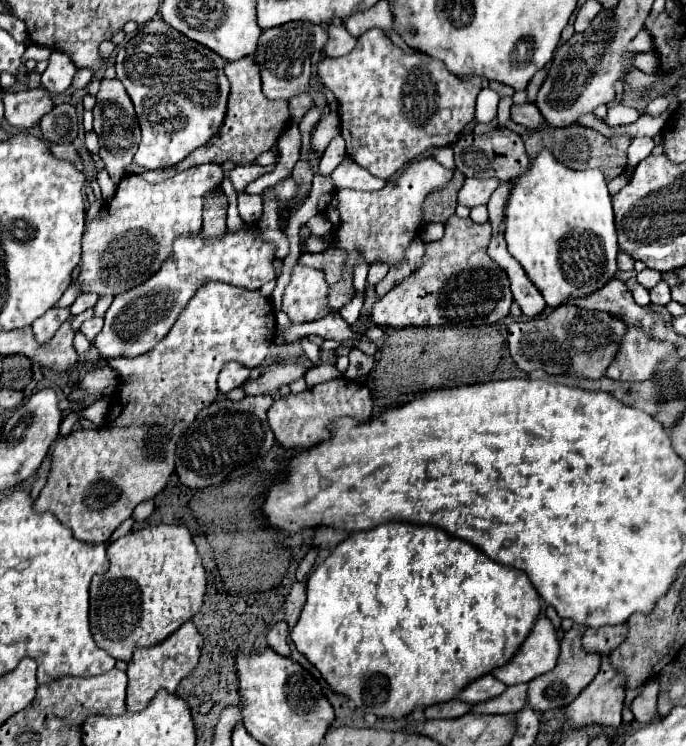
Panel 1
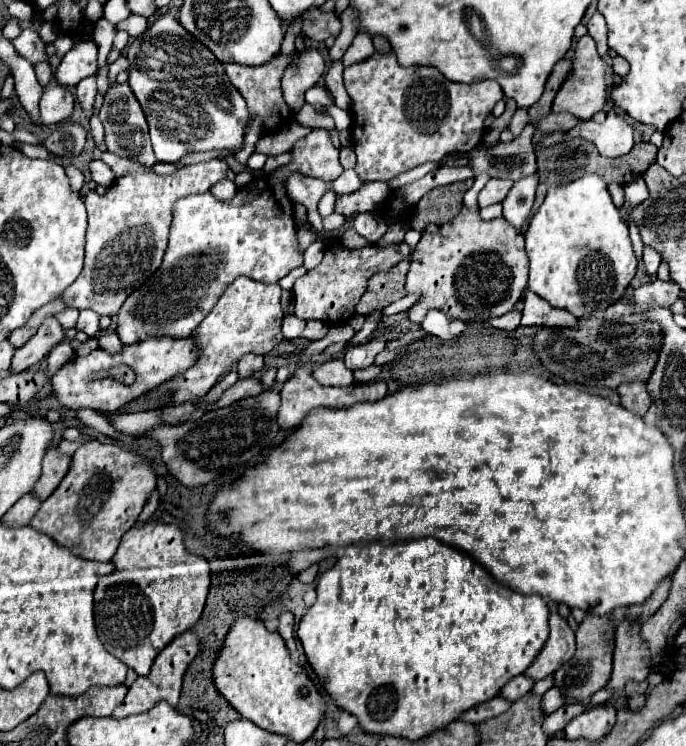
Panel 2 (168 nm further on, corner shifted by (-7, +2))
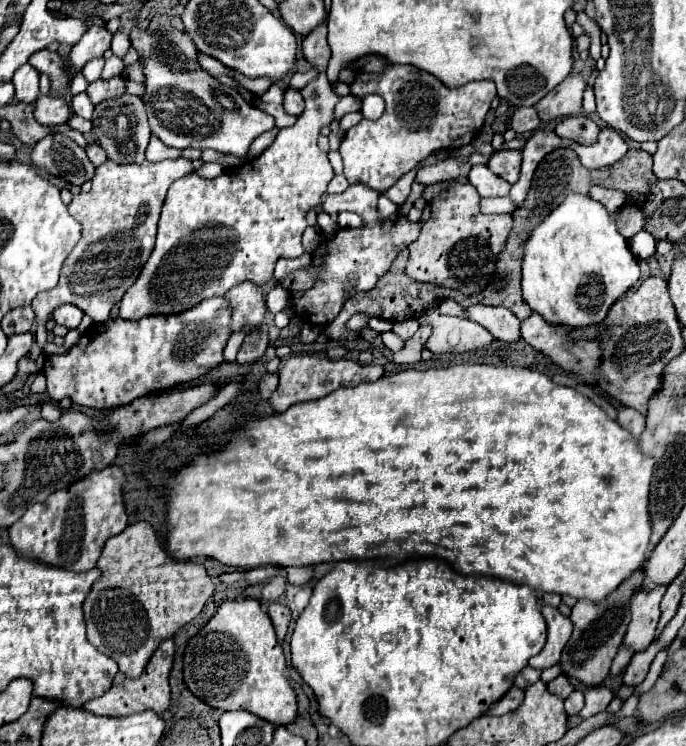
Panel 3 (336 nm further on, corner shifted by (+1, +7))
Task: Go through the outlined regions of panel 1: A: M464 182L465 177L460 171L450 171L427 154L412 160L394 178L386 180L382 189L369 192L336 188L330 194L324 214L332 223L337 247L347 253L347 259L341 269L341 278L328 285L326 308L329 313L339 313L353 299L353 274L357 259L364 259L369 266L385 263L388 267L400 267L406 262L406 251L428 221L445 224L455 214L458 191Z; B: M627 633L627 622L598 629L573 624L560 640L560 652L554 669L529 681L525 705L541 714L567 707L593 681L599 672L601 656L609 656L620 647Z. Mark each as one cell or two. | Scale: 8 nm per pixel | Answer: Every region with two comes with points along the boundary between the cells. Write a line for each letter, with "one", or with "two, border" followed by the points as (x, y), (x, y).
A: two, border (454, 171), (442, 188), (434, 190), (424, 200), (422, 210), (423, 217), (427, 221)
B: two, border (585, 628), (581, 634), (581, 646), (585, 650), (596, 652), (600, 656)

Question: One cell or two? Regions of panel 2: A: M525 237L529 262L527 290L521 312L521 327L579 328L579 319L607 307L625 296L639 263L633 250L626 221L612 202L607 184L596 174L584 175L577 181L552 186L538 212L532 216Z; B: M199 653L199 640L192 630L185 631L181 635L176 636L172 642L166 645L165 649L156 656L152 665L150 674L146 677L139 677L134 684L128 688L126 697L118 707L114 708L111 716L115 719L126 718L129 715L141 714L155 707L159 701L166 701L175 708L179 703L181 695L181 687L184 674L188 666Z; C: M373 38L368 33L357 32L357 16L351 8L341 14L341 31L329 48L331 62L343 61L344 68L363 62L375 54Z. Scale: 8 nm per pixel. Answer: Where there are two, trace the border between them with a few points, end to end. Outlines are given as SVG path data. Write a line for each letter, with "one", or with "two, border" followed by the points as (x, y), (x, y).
A: two, border (527, 290), (531, 290), (549, 304), (567, 310), (578, 319)
B: one
C: two, border (357, 32), (341, 56), (341, 59)

